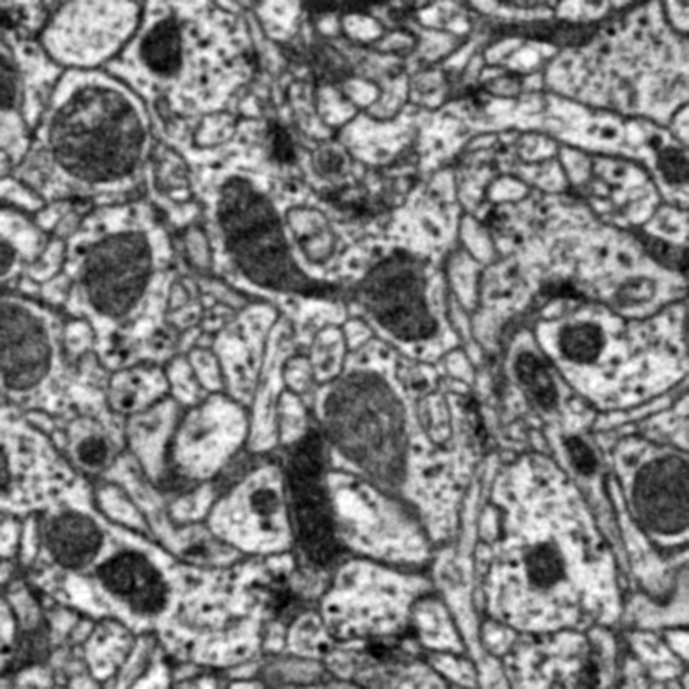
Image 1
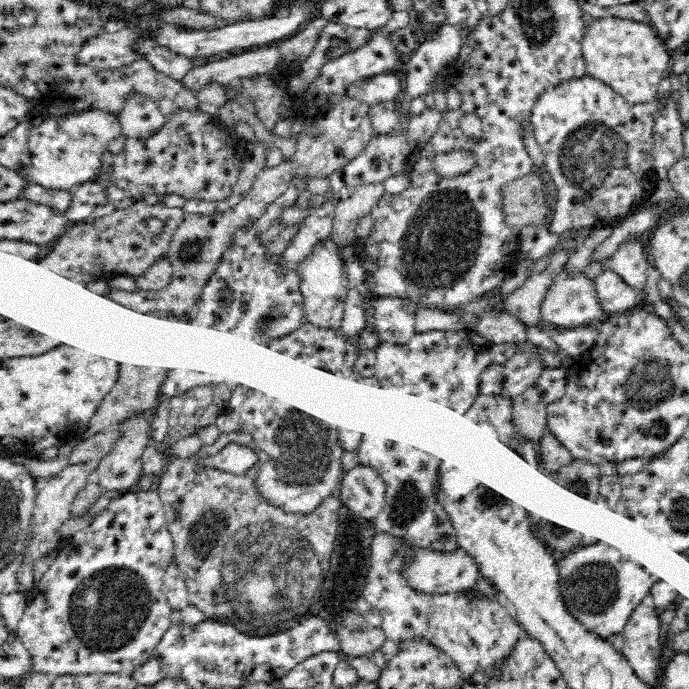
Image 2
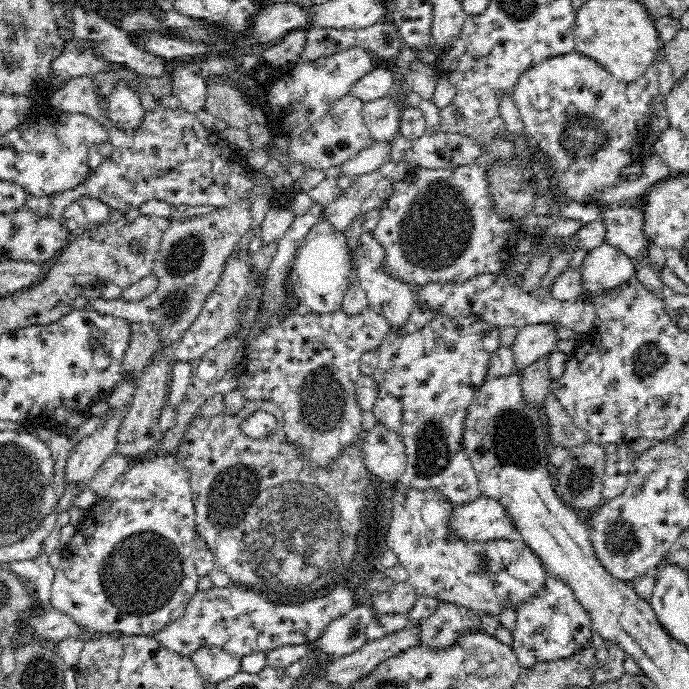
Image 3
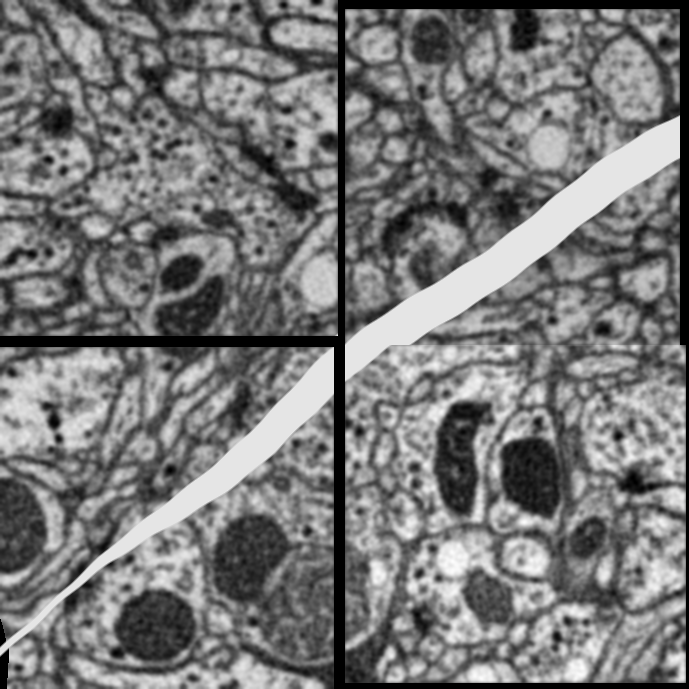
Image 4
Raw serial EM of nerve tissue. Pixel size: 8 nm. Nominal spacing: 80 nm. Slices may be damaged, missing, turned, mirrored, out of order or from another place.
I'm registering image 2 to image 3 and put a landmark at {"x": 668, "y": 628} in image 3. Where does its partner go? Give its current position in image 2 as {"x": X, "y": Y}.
{"x": 638, "y": 681}

